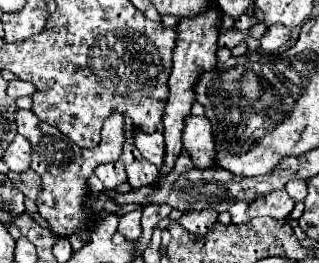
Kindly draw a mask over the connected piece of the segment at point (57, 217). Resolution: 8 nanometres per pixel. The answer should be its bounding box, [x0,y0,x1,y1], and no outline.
[16,109,124,237]

